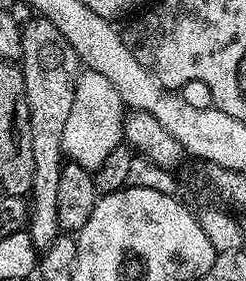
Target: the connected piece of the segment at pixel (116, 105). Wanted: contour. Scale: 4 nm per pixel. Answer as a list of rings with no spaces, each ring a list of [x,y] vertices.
[[[91,71],[81,72],[76,78],[74,91],[74,107],[70,107],[70,116],[66,119],[66,128],[62,130],[62,151],[65,158],[73,165],[81,165],[95,171],[106,160],[106,155],[114,151],[124,141],[124,119],[126,106],[124,100],[114,91],[114,83],[109,83],[105,77]]]

